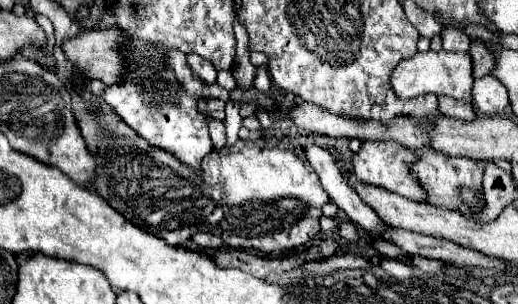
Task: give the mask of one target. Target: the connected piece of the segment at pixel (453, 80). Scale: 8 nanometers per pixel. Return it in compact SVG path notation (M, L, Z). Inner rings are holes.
M418 52L412 58L402 60L390 74L390 86L398 98L418 98L422 94L448 96L464 102L472 102L472 66L470 54L450 54L450 52Z

